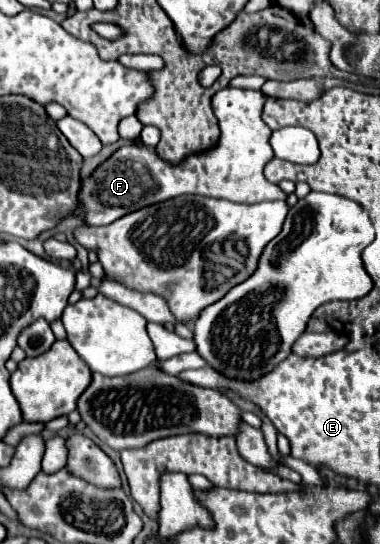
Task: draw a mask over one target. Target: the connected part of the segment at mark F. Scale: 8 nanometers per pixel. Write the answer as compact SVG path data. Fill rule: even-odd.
M223 88L213 98L213 112L219 120L221 136L217 144L209 150L187 156L179 164L171 164L157 154L155 146L147 144L125 144L115 150L105 162L101 162L95 172L81 176L81 188L77 194L79 206L73 216L81 218L85 226L111 224L123 214L135 212L143 206L159 204L181 194L197 194L209 198L223 198L231 202L255 204L265 200L285 200L287 194L265 180L263 168L273 158L269 136L271 130L263 122L261 112L267 96L261 90L243 88Z

